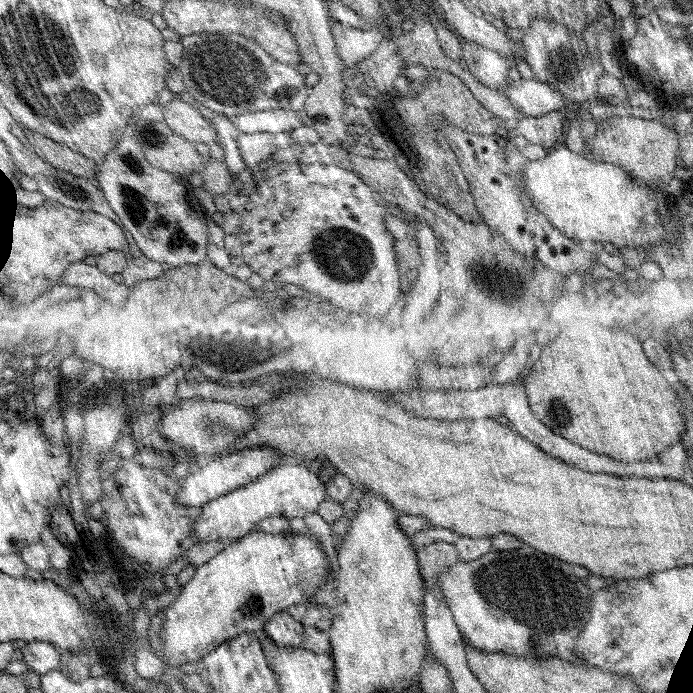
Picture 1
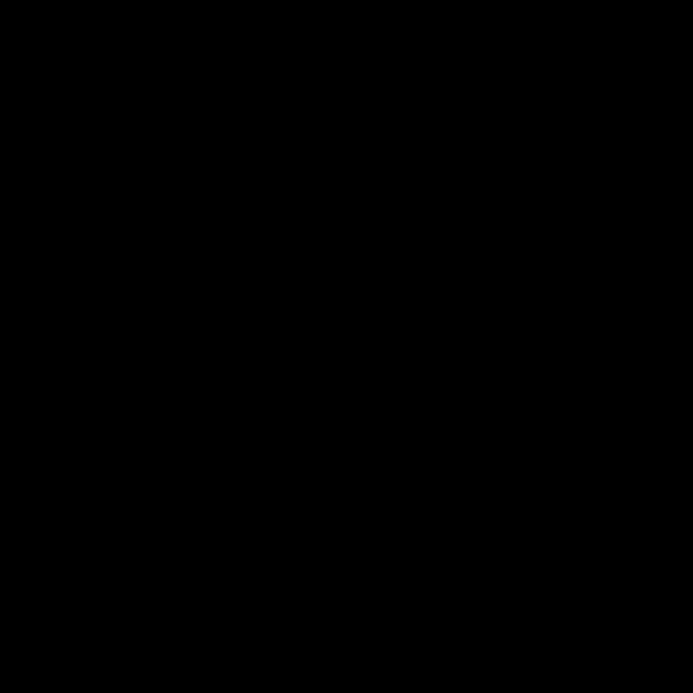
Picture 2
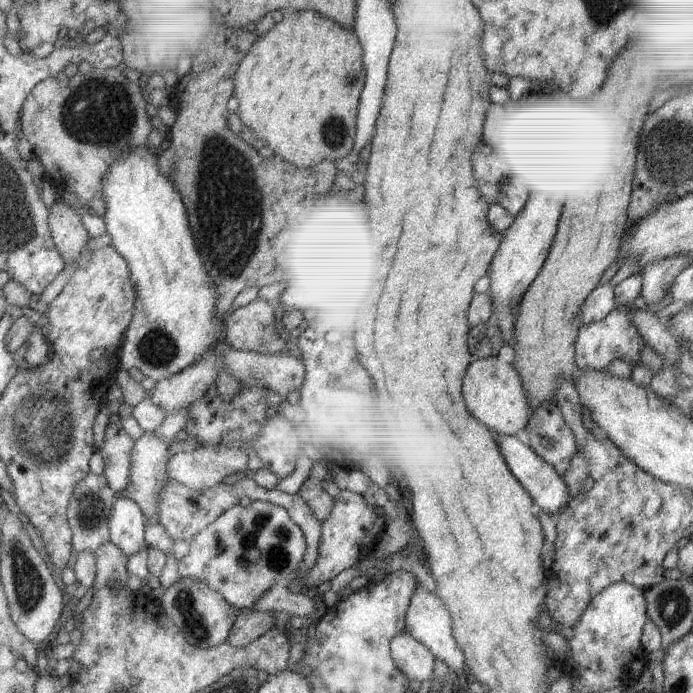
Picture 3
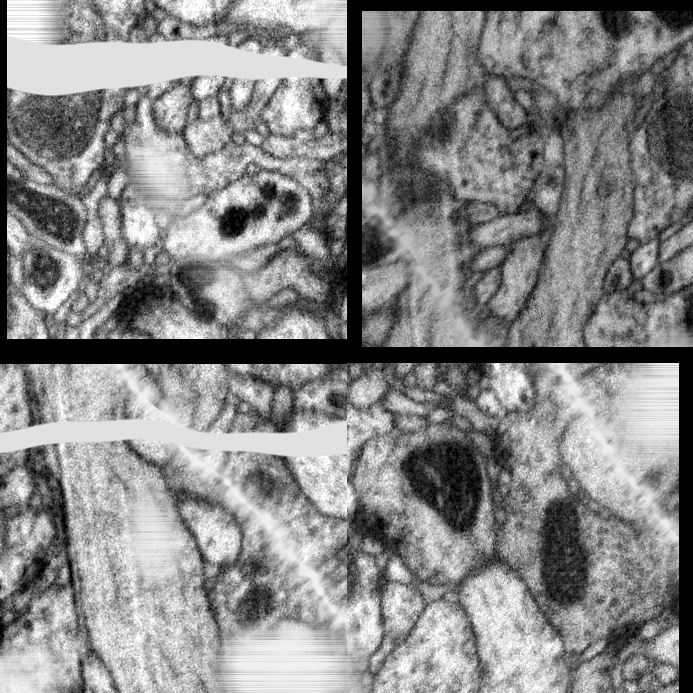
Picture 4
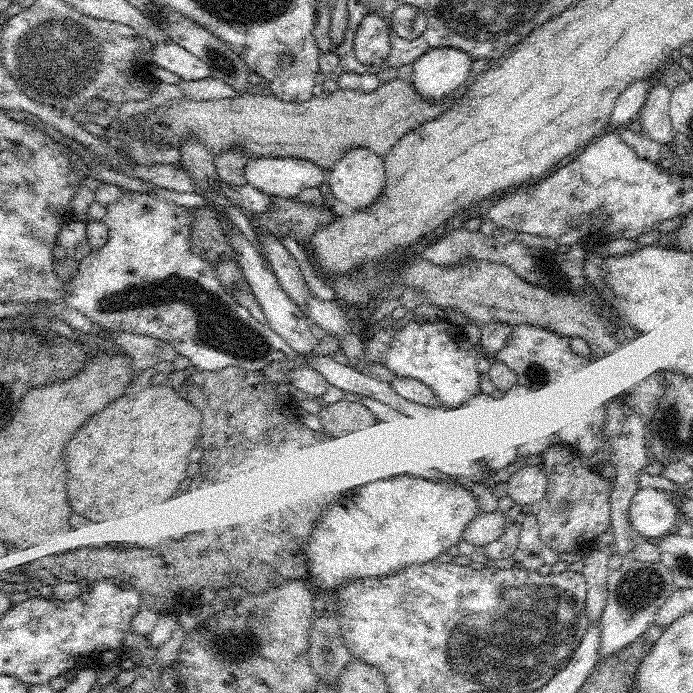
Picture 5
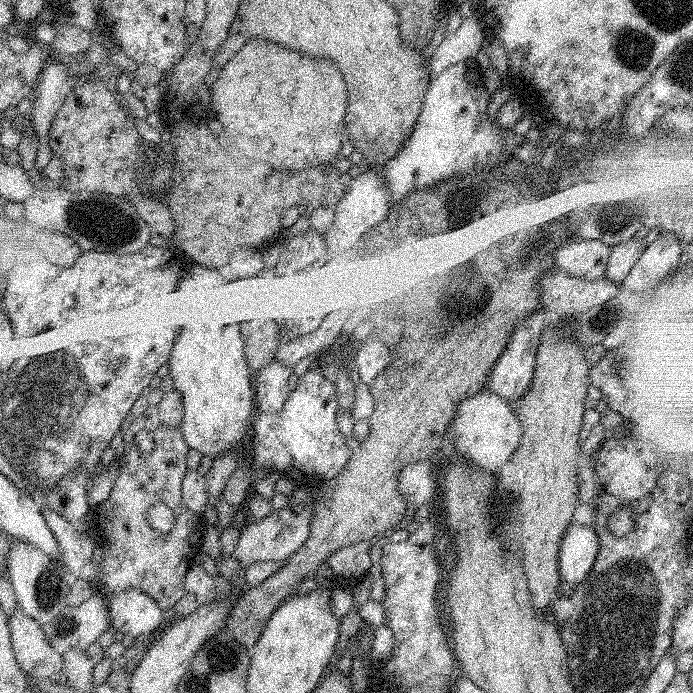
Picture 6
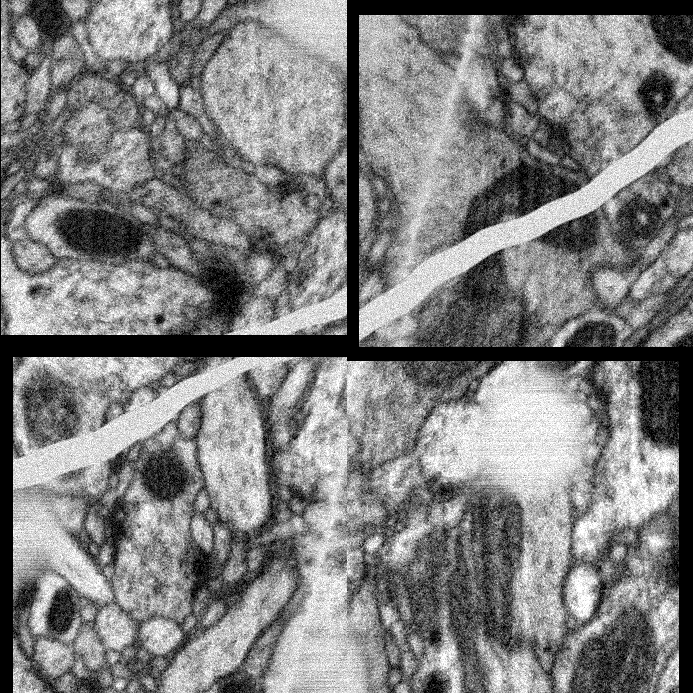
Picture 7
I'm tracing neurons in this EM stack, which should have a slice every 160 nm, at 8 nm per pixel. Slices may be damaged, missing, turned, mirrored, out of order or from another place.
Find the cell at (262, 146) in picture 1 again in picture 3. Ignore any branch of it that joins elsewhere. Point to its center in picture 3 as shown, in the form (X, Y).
(200, 468)

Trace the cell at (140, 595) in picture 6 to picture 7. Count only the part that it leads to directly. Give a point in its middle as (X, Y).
(160, 636)

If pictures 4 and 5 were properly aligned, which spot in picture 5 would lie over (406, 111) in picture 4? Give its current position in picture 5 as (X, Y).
(118, 348)

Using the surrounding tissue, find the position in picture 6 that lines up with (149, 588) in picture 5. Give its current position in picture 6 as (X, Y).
(178, 78)

